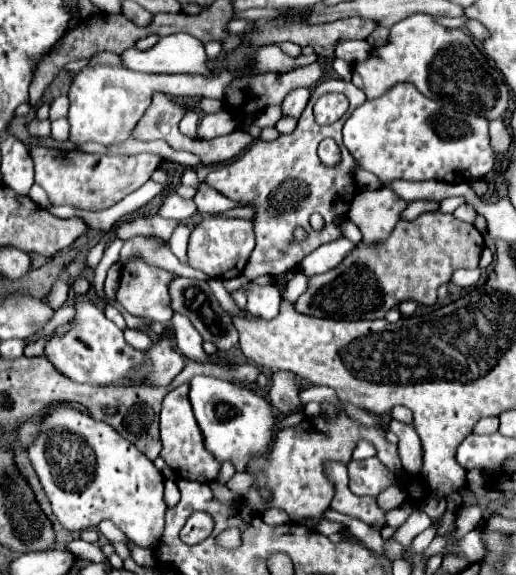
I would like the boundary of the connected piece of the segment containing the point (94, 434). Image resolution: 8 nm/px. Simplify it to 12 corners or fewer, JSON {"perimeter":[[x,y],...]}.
{"perimeter":[[47,406],[31,464],[67,530],[155,548],[163,474],[109,424]]}

